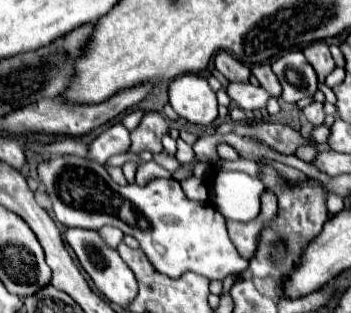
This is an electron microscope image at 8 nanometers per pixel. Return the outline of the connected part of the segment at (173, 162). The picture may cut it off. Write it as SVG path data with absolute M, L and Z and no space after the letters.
M165 152L155 154L153 156L153 160L171 173L173 173L180 167L180 164L176 157L171 157Z

